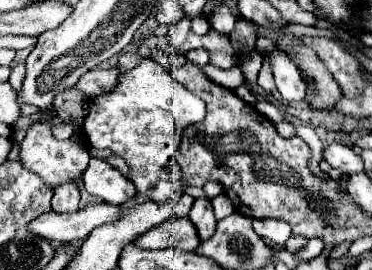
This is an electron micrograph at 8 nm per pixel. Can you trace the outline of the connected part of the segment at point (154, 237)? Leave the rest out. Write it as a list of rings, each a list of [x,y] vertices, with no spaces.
[[[189,217],[169,219],[167,223],[161,223],[159,227],[143,233],[141,239],[135,241],[137,247],[151,249],[151,251],[169,249],[169,247],[177,247],[183,251],[195,251],[195,247],[199,247],[199,243],[201,243],[201,239]]]

